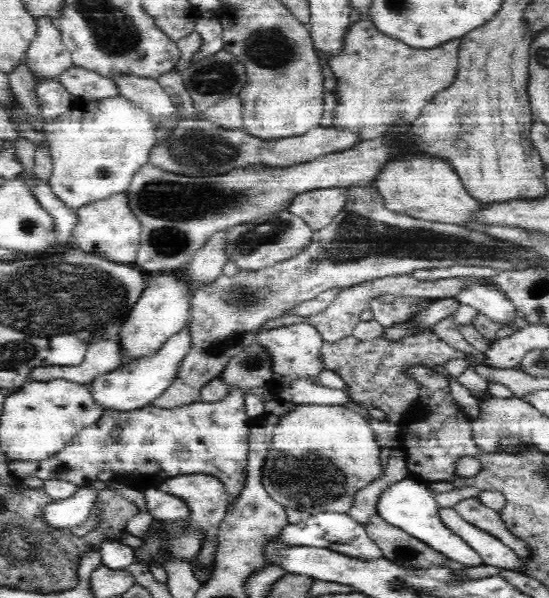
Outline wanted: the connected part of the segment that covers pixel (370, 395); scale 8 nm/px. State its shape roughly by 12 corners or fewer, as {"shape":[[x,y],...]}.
{"shape":[[433,330],[324,341],[349,400],[395,425],[421,396],[409,368],[466,358]]}

